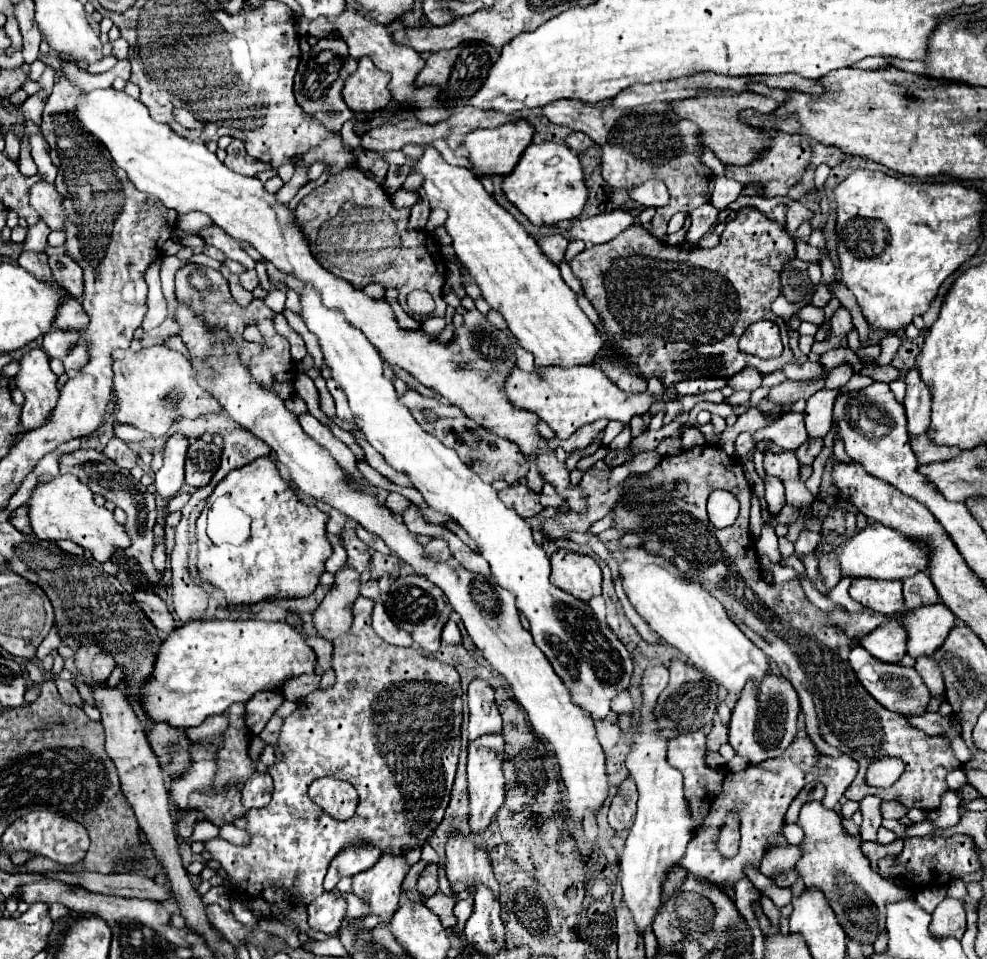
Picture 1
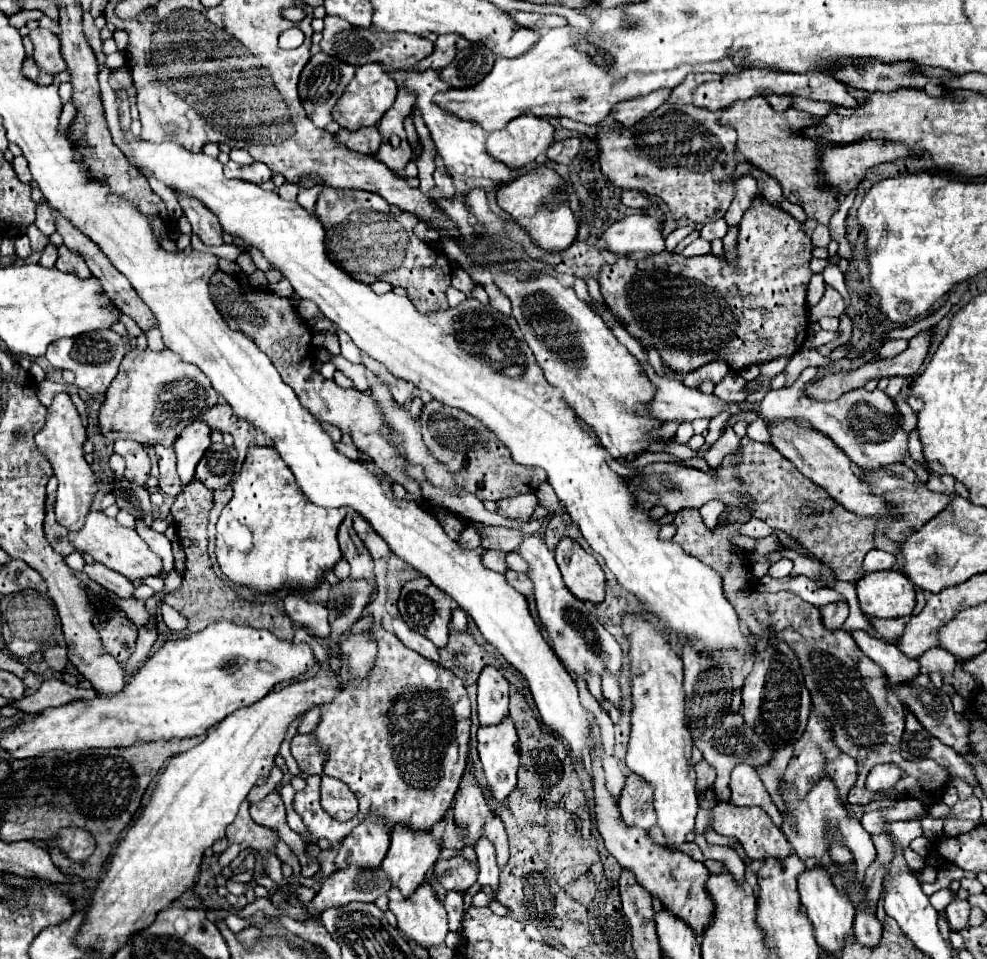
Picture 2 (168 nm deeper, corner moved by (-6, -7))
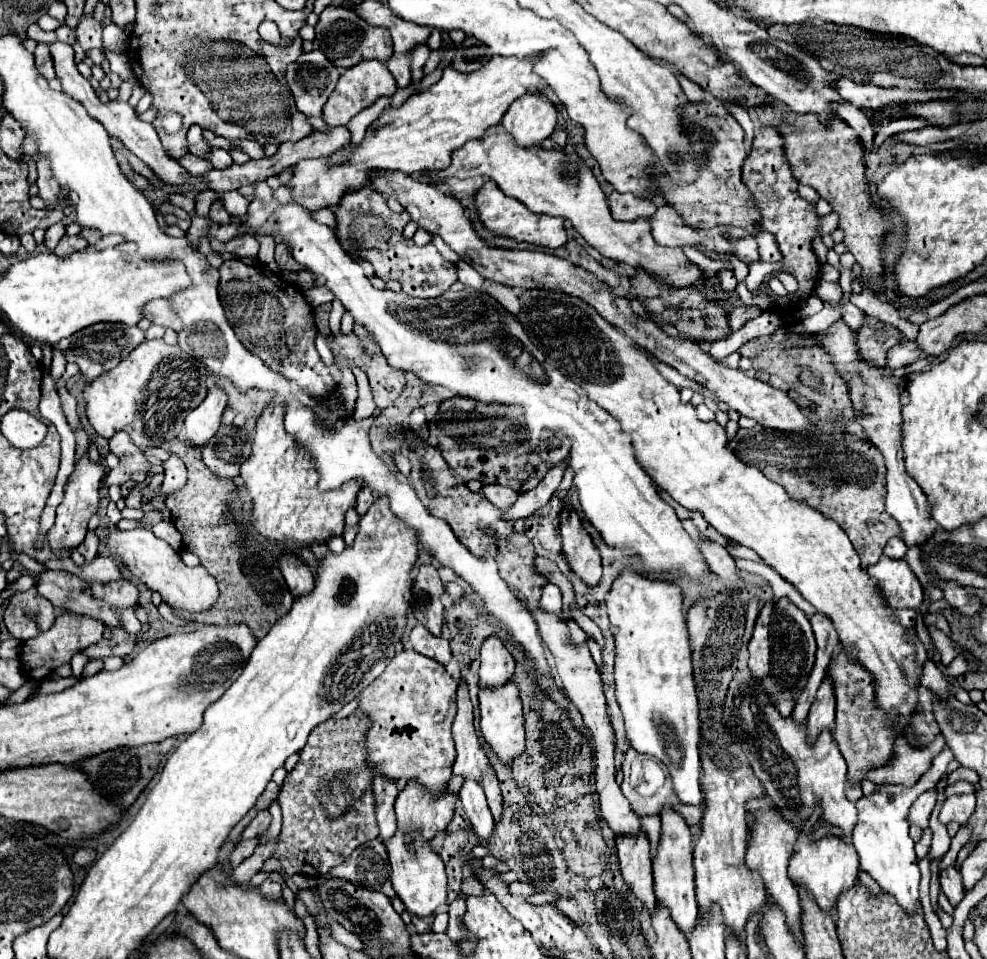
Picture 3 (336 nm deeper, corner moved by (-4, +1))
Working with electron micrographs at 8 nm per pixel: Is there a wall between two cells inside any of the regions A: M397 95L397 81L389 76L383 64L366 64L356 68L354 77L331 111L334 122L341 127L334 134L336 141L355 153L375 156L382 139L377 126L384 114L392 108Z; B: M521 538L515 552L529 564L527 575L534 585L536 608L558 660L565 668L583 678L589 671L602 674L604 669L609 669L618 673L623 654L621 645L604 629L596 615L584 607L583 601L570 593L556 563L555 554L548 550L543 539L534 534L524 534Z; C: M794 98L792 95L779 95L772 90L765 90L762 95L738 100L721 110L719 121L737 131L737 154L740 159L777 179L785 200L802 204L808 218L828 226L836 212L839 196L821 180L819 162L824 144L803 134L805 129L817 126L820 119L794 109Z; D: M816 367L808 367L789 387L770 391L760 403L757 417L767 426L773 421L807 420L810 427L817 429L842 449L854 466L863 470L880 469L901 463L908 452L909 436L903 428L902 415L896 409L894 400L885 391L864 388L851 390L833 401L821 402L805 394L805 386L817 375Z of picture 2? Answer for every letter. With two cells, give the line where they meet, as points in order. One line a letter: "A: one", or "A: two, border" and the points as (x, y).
A: two, border (376, 126), (371, 125), (355, 130), (341, 128)
B: one
C: two, border (762, 94), (777, 110), (783, 111), (787, 108), (792, 108)
D: one

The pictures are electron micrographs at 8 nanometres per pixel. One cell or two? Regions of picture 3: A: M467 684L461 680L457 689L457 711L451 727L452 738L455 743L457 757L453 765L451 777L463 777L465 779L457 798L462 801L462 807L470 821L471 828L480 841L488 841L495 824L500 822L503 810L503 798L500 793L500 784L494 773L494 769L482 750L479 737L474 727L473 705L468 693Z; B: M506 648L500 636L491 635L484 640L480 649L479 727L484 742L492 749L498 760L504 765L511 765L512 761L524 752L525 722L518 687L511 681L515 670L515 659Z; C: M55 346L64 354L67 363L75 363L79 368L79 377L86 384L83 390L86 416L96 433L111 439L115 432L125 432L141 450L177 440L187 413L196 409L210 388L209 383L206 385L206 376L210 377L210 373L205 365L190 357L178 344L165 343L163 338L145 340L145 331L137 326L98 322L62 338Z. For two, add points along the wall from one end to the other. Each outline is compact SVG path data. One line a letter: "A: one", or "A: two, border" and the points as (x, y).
A: two, border (465, 780), (473, 778), (481, 787), (491, 817), (495, 823)
B: two, border (510, 680), (496, 688), (480, 688)
C: two, border (145, 340), (112, 368), (103, 372), (86, 385)

